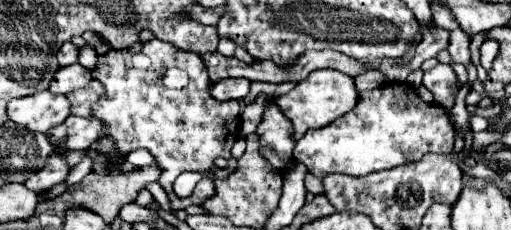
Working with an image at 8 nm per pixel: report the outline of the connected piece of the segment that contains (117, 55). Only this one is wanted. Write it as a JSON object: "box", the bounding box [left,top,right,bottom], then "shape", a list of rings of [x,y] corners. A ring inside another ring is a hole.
{"box":[92,41,240,211],"shape":[[[164,41],[136,43],[128,49],[110,49],[102,55],[92,69],[104,85],[104,97],[92,105],[92,117],[102,121],[106,133],[98,139],[110,137],[118,155],[128,155],[136,149],[148,149],[156,163],[160,165],[160,185],[170,199],[174,211],[192,205],[202,205],[212,193],[216,193],[214,179],[224,179],[228,173],[236,171],[236,159],[230,155],[232,145],[240,137],[240,103],[238,101],[216,101],[210,97],[208,89],[212,81],[208,79],[206,67],[196,53],[184,53],[174,45]],[[224,157],[228,169],[218,169],[214,159]],[[212,169],[212,177],[202,177],[194,193],[180,199],[172,185],[174,179],[184,171],[204,173]]]}

